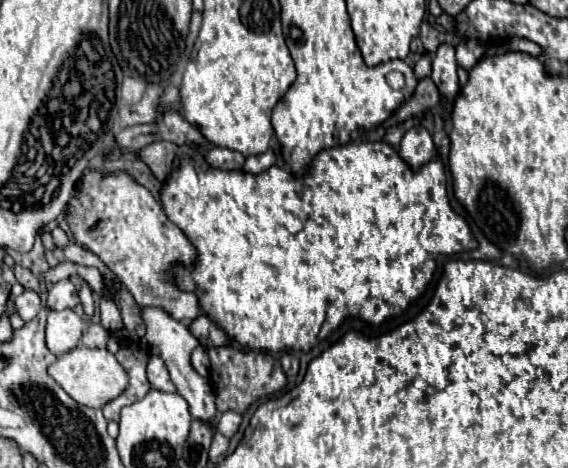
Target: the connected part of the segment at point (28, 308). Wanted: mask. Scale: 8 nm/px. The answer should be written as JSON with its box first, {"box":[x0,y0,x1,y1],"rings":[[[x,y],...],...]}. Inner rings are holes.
{"box":[16,289,42,321],"rings":[[[26,289],[20,297],[16,297],[16,313],[18,313],[24,321],[34,319],[40,309],[42,309],[42,303],[40,303],[40,297],[38,297],[36,291]]]}

